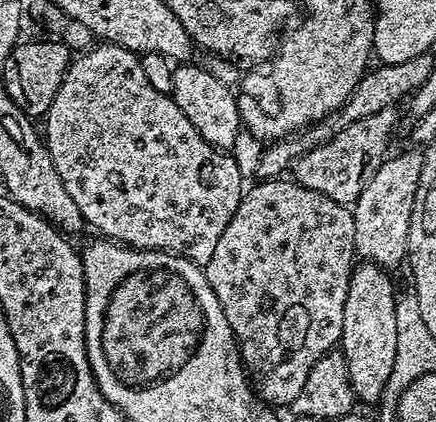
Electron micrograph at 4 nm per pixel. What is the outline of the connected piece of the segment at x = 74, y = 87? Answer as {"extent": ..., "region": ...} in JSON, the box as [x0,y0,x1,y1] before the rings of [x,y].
{"extent":[42,41,240,268],"region":[[[101,41],[96,45],[100,46],[92,46],[85,54],[77,53],[73,57],[62,80],[62,88],[58,88],[58,96],[54,96],[54,104],[50,104],[43,119],[45,122],[42,125],[42,134],[46,139],[50,160],[54,160],[54,168],[62,184],[66,184],[66,192],[70,192],[74,204],[78,204],[78,212],[82,212],[89,227],[93,226],[100,233],[97,235],[125,246],[135,246],[138,250],[166,250],[170,254],[180,254],[202,268],[208,263],[210,256],[214,256],[214,248],[218,248],[218,240],[222,240],[222,232],[226,232],[226,224],[230,224],[230,216],[234,216],[240,203],[240,166],[231,158],[233,155],[229,151],[219,150],[214,144],[204,140],[198,128],[194,128],[194,124],[186,120],[182,108],[174,104],[172,97],[158,92],[158,88],[154,88],[154,84],[146,80],[146,72],[142,72],[142,64],[137,55],[112,42]]]}

